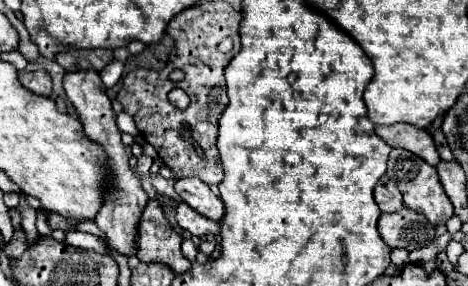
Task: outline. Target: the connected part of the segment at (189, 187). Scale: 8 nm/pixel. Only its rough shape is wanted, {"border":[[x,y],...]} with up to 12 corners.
{"border":[[197,177],[175,181],[181,201],[211,221],[223,217],[223,201]]}

